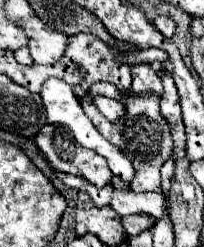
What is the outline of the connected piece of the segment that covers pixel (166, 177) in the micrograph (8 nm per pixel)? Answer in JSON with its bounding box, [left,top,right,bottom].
[162,160,172,202]

